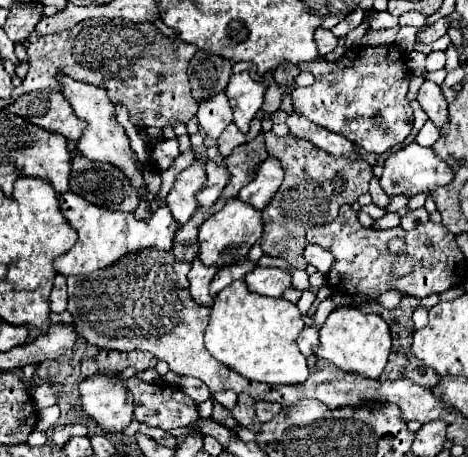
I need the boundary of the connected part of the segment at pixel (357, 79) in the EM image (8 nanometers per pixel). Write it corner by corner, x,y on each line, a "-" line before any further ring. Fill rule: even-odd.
358,46
344,54
344,70
330,74
316,74
312,86
296,88
292,92
294,110
308,118
310,122
336,132
350,142
362,146
368,152
382,154
398,146
412,130
412,108
406,98
410,72
404,64
404,54
400,62
398,46
-
382,114
384,122
380,126
372,124
372,116

